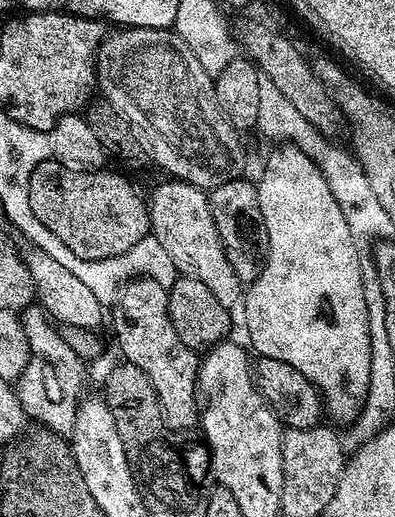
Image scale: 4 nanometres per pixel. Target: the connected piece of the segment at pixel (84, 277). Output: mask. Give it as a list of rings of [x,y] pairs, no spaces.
[[[40,227],[38,233],[48,242],[44,241],[39,244],[42,251],[53,257],[58,265],[62,265],[64,269],[73,273],[74,277],[77,277],[102,305],[111,304],[118,294],[118,285],[129,282],[132,278],[145,277],[158,282],[165,289],[172,287],[178,278],[176,266],[167,256],[166,249],[162,248],[157,239],[151,235],[138,241],[137,245],[132,245],[126,253],[115,255],[112,258],[82,259],[70,252],[70,249],[66,249],[66,245],[63,245],[50,229]]]

